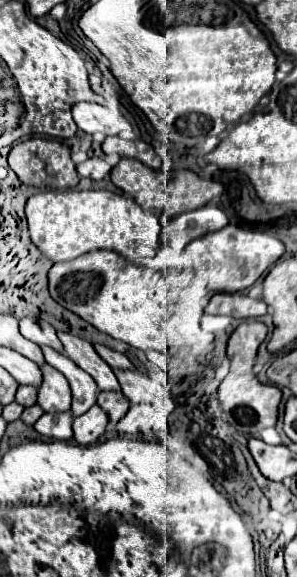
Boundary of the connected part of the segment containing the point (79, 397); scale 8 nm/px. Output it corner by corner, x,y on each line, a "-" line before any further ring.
42,347
42,351
44,351
46,363
58,369
72,387
72,415
82,415
86,413
86,409
96,405
100,391
98,391
98,385
94,385
94,379
84,369
78,369
78,365
70,361
70,357
50,347

